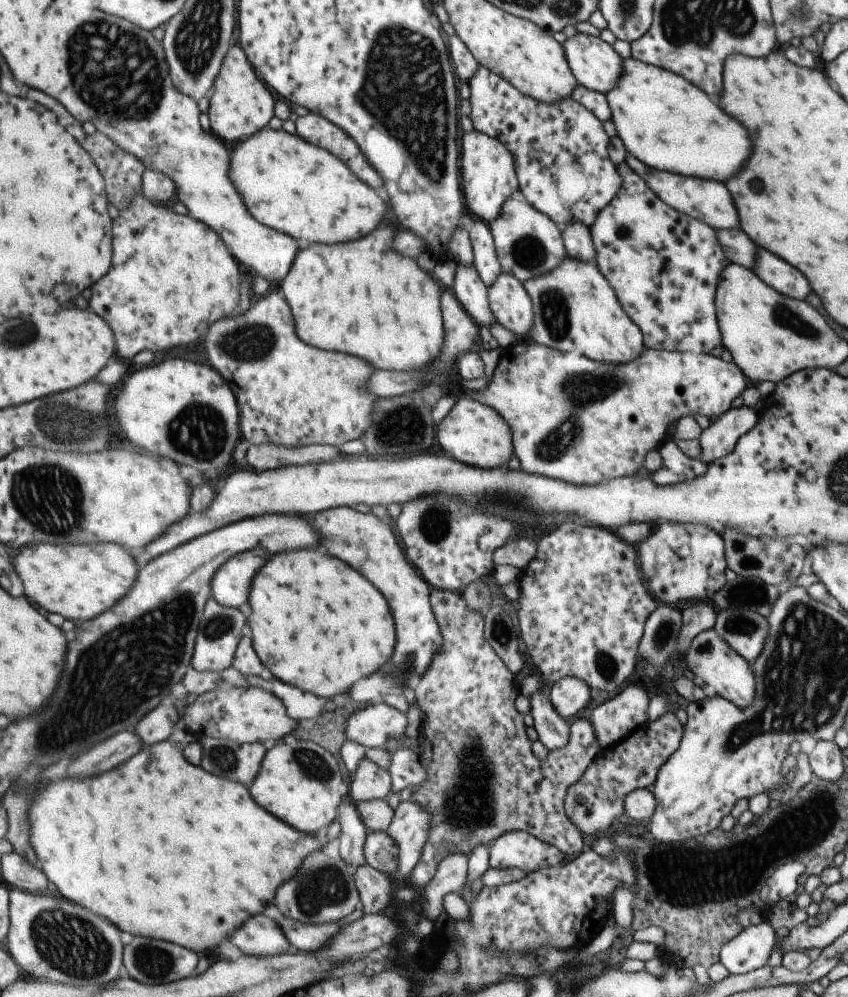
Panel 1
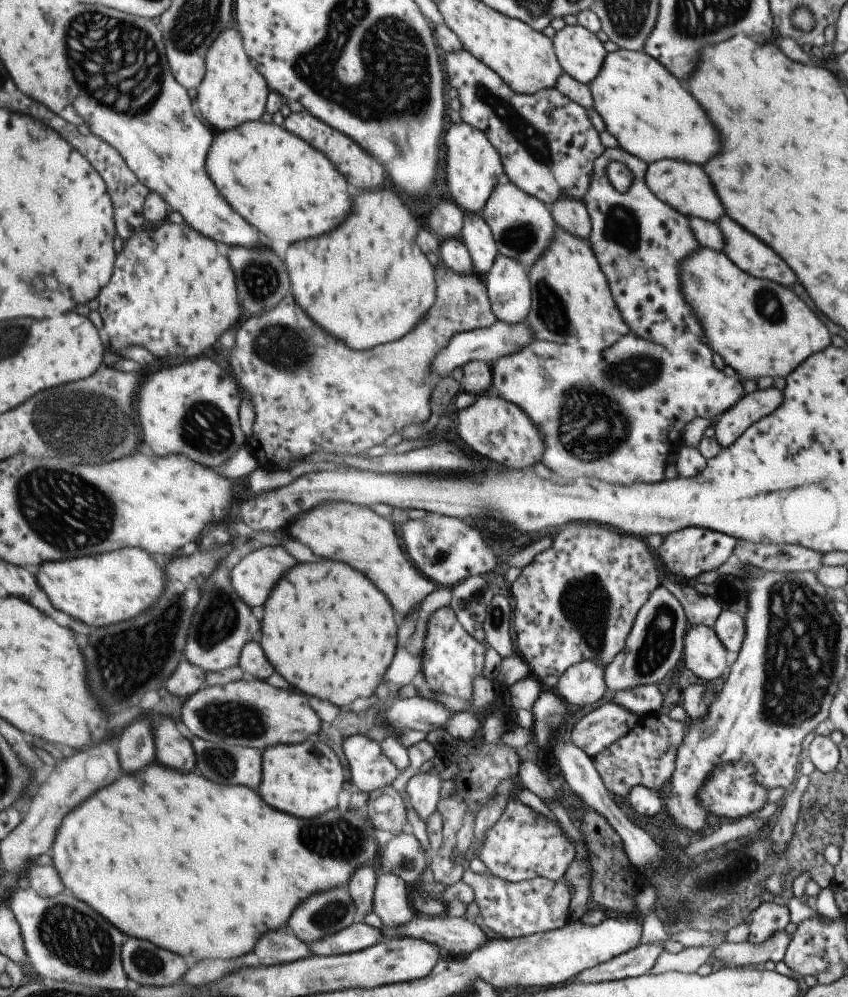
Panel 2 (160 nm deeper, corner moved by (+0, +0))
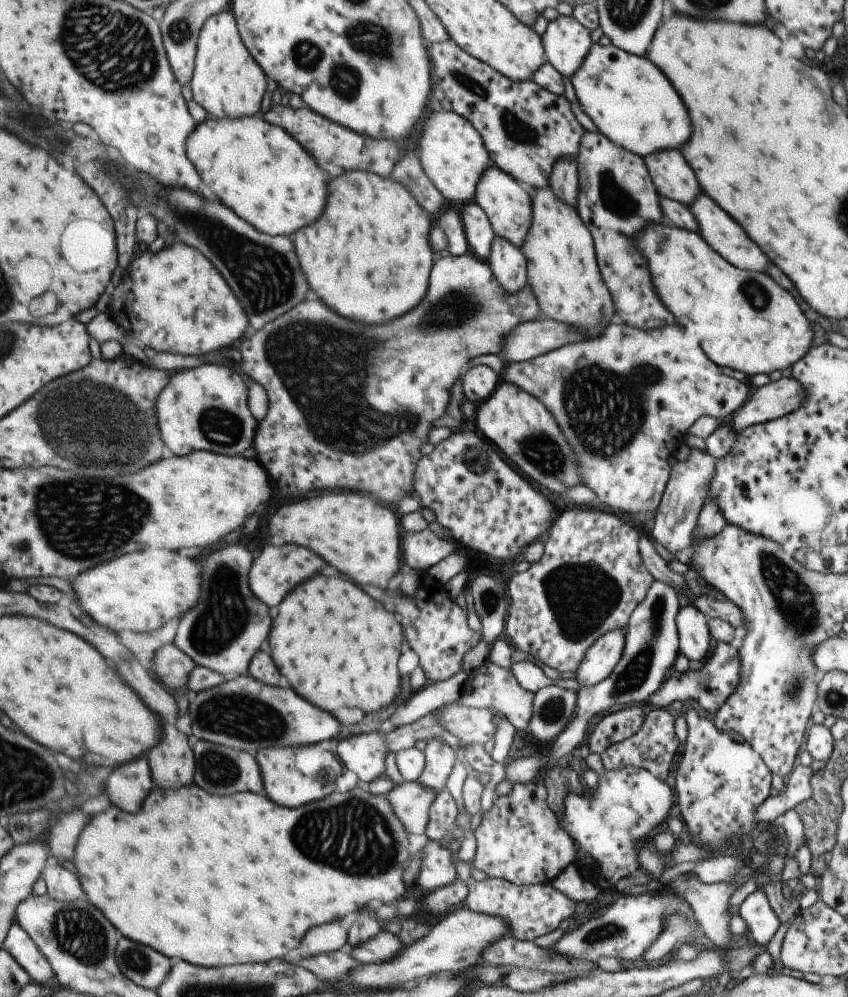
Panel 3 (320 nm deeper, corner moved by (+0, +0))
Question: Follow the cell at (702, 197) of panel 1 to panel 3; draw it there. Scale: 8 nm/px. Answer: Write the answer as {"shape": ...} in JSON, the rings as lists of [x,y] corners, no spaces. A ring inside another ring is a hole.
{"shape":[[[659,150],[657,158],[653,152],[643,157],[643,161],[658,194],[663,192],[665,198],[681,204],[689,204],[697,196],[699,186],[695,176],[677,150]]]}

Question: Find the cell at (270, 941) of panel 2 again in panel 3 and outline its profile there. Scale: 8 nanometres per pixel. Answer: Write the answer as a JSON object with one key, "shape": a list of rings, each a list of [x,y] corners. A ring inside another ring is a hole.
{"shape":[[[342,948],[330,954],[315,954],[309,956],[305,960],[297,960],[297,962],[286,962],[287,964],[297,964],[301,968],[305,968],[307,972],[311,972],[313,976],[324,979],[325,981],[339,980],[343,978],[351,968],[355,968],[357,963]]]}

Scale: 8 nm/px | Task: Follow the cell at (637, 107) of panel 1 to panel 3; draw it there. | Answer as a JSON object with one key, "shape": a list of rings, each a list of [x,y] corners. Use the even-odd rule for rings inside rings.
{"shape":[[[593,43],[589,48],[589,54],[585,54],[583,64],[571,74],[569,80],[577,102],[587,118],[593,122],[602,136],[622,150],[643,158],[645,154],[651,154],[655,150],[679,148],[681,144],[687,142],[691,134],[691,124],[679,96],[665,80],[665,76],[649,60],[641,56],[633,56],[612,45],[600,46],[598,43]]]}

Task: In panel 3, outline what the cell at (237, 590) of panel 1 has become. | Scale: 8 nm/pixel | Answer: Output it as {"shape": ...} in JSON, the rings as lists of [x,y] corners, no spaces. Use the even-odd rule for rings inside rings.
{"shape":[[[285,544],[285,546],[265,546],[255,560],[251,560],[249,566],[249,590],[251,594],[261,600],[265,606],[277,606],[281,598],[299,582],[307,580],[311,574],[319,572],[325,566],[317,554],[311,554],[311,550],[295,546],[295,544]]]}

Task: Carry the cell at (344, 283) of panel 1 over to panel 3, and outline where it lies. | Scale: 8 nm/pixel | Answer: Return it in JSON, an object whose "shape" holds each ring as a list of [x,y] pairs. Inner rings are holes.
{"shape":[[[343,172],[327,182],[327,198],[321,218],[299,228],[291,238],[309,288],[335,314],[365,324],[379,324],[405,314],[425,294],[429,266],[433,264],[433,254],[427,242],[429,226],[427,214],[417,206],[403,184],[371,172]]]}

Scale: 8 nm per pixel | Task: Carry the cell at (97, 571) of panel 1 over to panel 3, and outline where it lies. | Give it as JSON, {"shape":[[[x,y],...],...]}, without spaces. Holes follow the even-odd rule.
{"shape":[[[151,548],[99,564],[71,578],[70,582],[77,604],[97,625],[117,632],[149,633],[159,630],[171,618],[181,618],[197,604],[201,592],[201,566],[187,558],[185,552]]]}

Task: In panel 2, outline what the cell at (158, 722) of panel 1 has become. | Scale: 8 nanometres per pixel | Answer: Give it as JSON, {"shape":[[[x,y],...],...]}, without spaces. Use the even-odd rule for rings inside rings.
{"shape":[[[139,720],[123,732],[119,740],[119,758],[123,770],[129,774],[145,770],[155,760],[153,736],[147,720]]]}

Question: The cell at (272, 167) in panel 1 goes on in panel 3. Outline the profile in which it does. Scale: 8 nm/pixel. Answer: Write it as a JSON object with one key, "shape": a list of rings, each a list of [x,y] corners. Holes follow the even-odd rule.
{"shape":[[[257,114],[251,117],[214,118],[197,124],[193,134],[189,134],[185,151],[189,162],[197,166],[197,174],[201,174],[201,182],[223,202],[229,206],[233,214],[241,220],[249,222],[255,230],[265,234],[291,234],[297,226],[307,226],[313,222],[325,204],[325,178],[317,170],[313,158],[289,136],[285,130],[263,122]]]}

